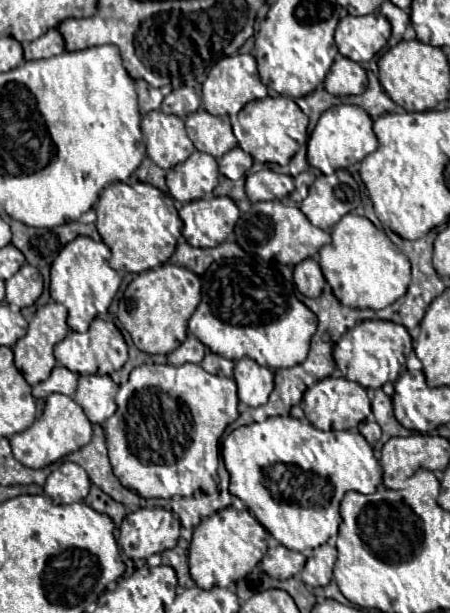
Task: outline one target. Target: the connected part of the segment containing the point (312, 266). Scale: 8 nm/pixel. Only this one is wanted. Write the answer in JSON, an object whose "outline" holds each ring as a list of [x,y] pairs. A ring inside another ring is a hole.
{"outline":[[[304,259],[302,263],[298,263],[294,267],[294,283],[306,297],[312,297],[312,293],[322,293],[324,275],[320,271],[320,265],[314,259]]]}

